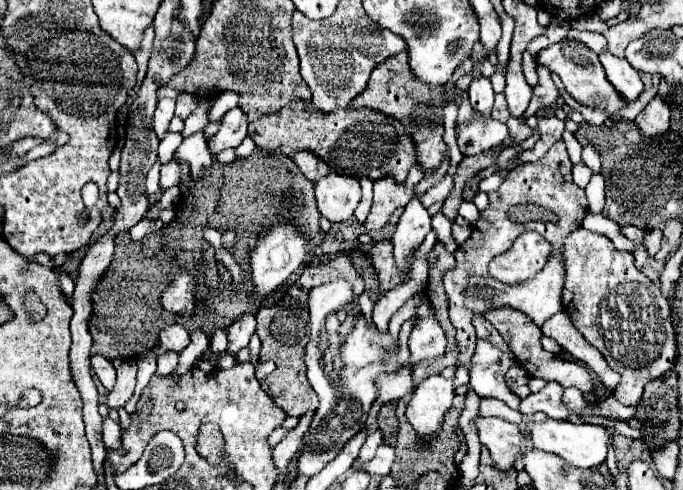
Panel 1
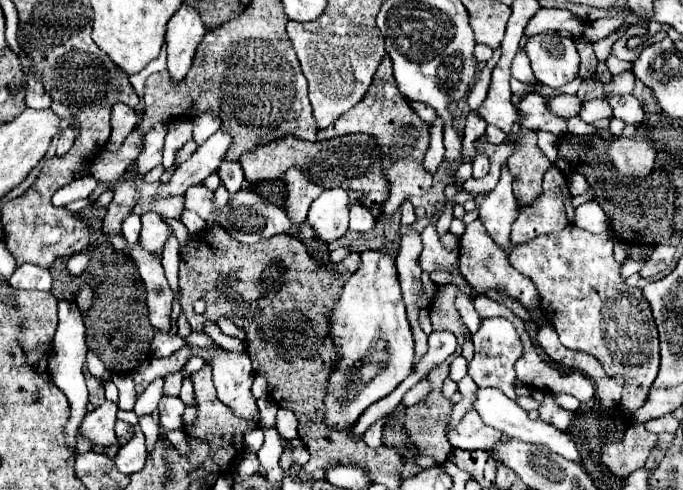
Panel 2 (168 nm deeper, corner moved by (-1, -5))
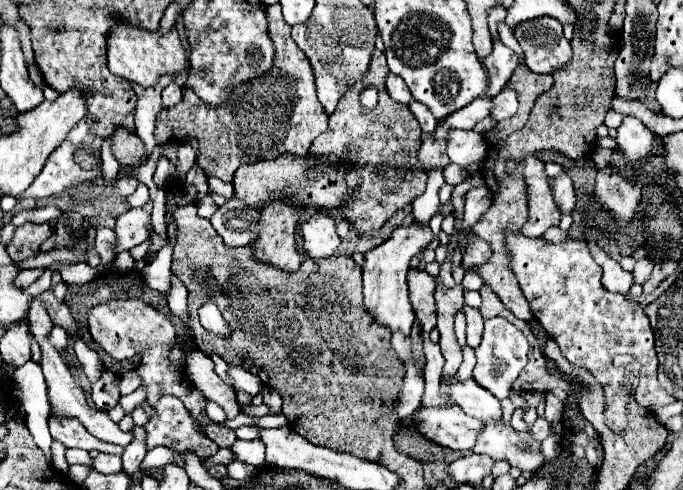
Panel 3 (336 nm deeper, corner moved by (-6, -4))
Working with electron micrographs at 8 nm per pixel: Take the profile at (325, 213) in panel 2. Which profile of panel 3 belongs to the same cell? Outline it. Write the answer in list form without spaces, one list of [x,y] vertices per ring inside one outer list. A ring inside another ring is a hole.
[[[317,212],[301,226],[303,250],[309,258],[321,260],[335,254],[341,244],[341,238],[335,232],[335,220],[325,212]]]

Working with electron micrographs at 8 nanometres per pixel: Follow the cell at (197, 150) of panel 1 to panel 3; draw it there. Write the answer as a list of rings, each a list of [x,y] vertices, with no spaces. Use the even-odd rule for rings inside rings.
[[[234,197],[225,206],[217,208],[211,218],[213,228],[223,238],[225,248],[247,246],[253,236],[257,236],[257,216],[261,210],[246,208],[243,200]]]

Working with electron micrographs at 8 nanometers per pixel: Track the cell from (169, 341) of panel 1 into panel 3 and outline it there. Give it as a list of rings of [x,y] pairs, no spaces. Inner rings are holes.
[[[163,396],[155,410],[155,418],[151,418],[145,426],[147,450],[155,446],[167,446],[179,454],[193,452],[201,460],[213,456],[219,450],[213,440],[193,428],[189,412],[175,396]]]

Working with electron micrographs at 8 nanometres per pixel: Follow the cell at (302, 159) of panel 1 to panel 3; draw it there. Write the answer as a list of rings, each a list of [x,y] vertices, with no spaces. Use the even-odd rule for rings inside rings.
[[[269,204],[259,214],[259,234],[249,244],[257,262],[275,266],[283,272],[295,272],[301,266],[301,254],[295,244],[297,206]]]

